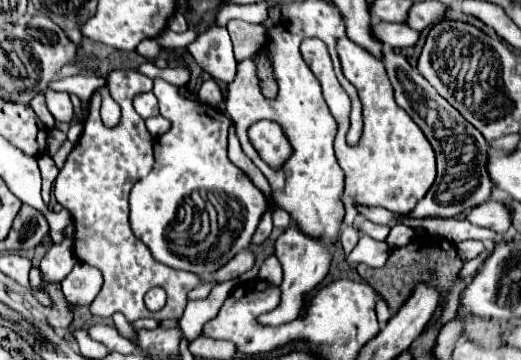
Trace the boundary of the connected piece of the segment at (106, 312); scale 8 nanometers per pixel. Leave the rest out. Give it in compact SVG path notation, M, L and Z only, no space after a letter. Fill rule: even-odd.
M135 66L115 68L107 74L107 84L111 98L121 106L121 122L117 128L107 130L99 118L101 94L95 92L91 98L89 118L83 128L83 134L71 154L67 156L55 186L53 194L57 202L67 208L73 216L73 252L79 262L85 262L93 268L99 268L105 282L97 298L91 302L89 310L99 318L113 318L121 312L129 322L139 318L173 318L179 320L187 306L187 292L199 284L199 276L183 270L169 268L157 262L147 246L143 246L129 228L129 190L137 180L149 174L153 168L153 136L145 126L145 120L133 108L133 96L139 92L153 90L153 80L145 74L139 74ZM151 288L163 288L167 292L167 304L151 312L145 306L143 296Z

